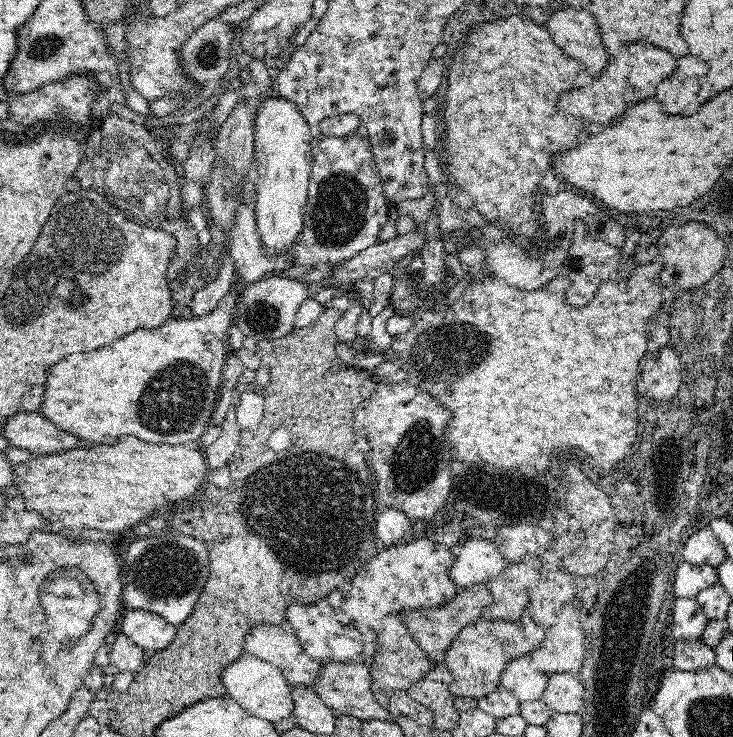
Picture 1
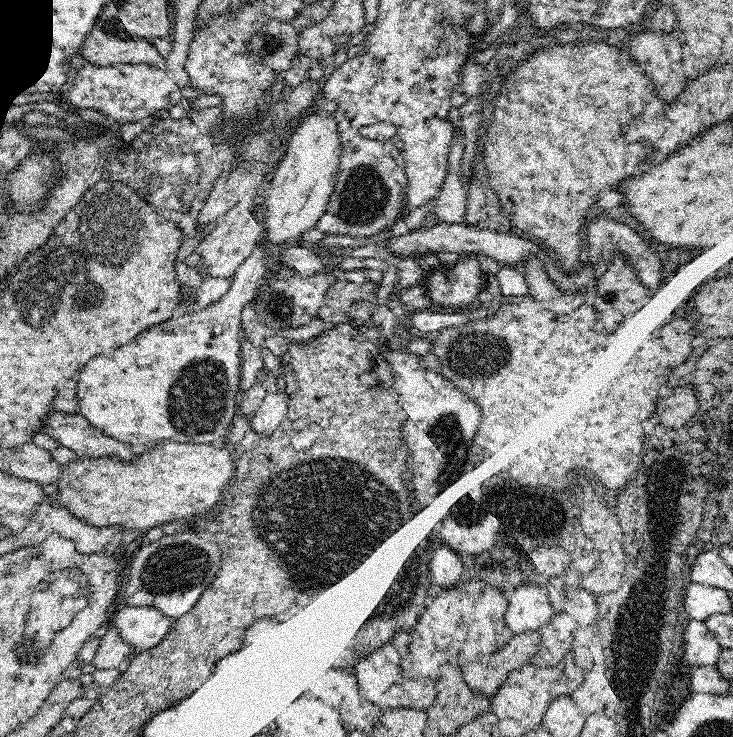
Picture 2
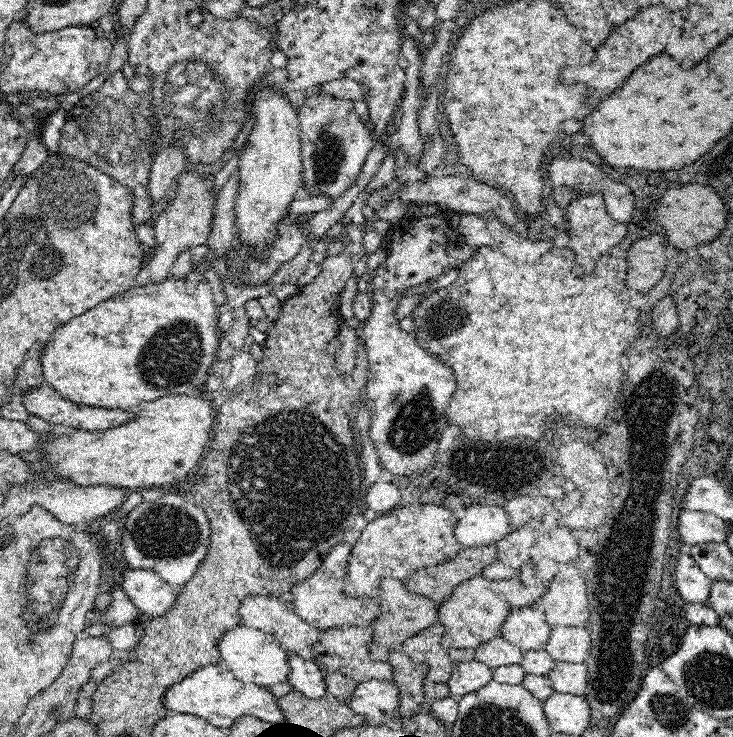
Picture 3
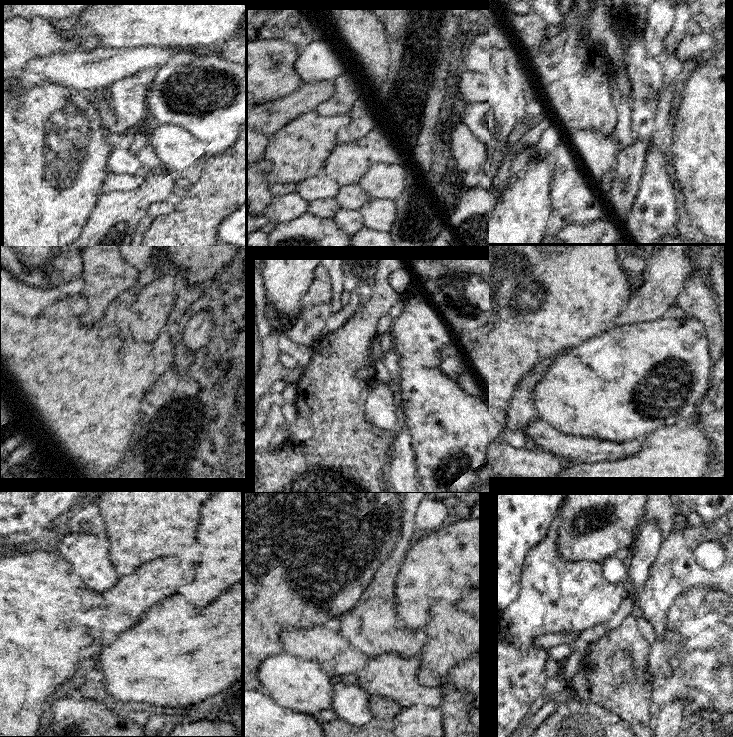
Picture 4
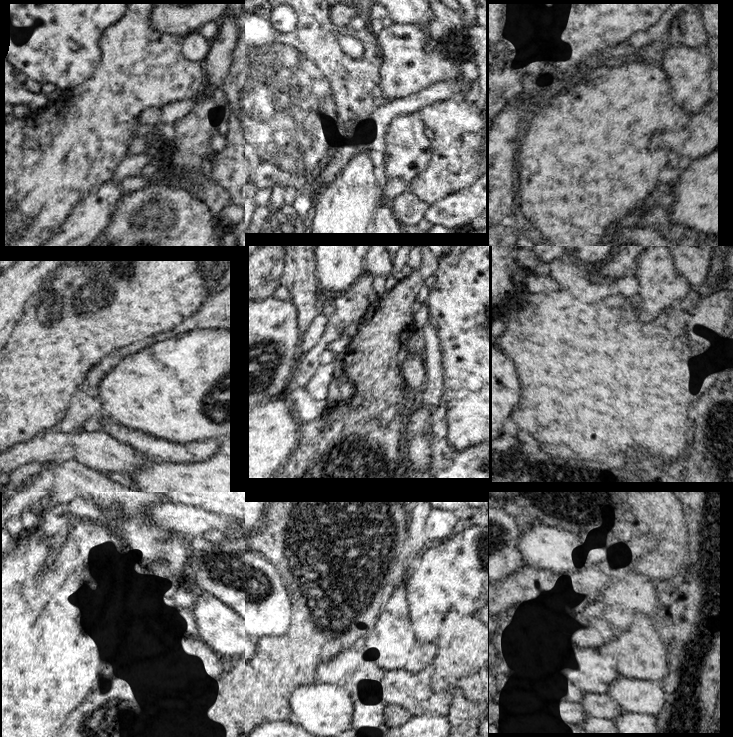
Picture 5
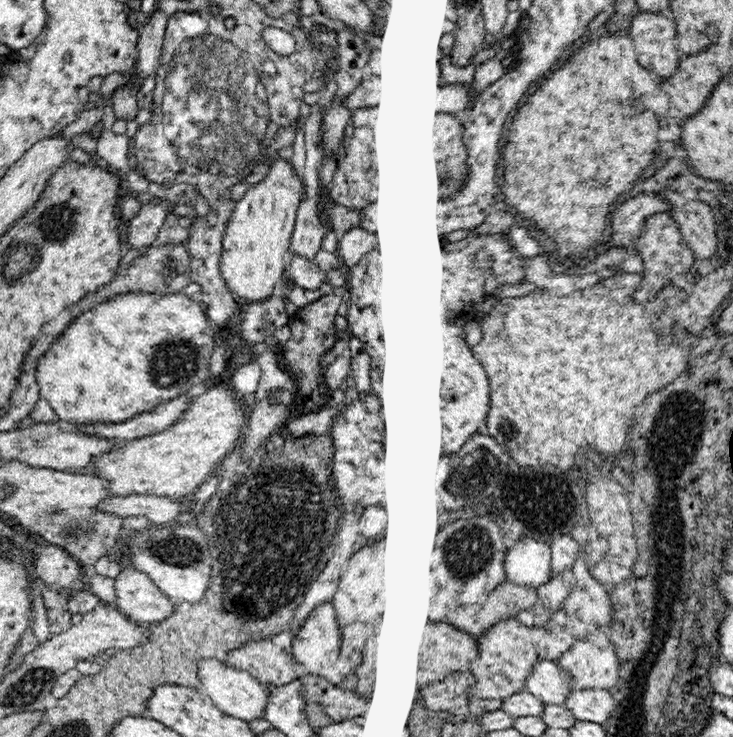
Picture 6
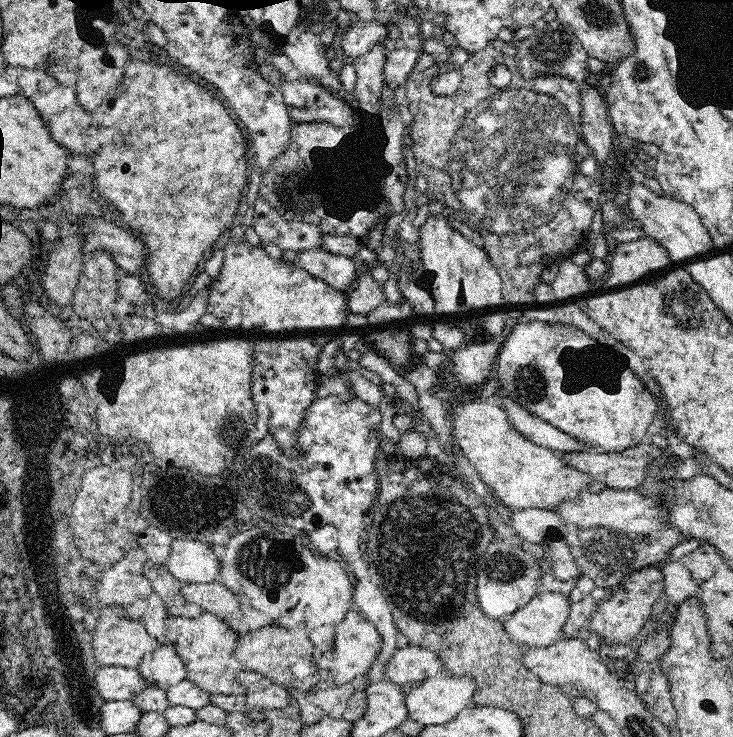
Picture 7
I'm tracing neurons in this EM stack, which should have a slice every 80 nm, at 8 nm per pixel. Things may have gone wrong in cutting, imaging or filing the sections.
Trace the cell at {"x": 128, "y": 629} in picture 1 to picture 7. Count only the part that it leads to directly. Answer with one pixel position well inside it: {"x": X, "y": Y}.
{"x": 539, "y": 623}

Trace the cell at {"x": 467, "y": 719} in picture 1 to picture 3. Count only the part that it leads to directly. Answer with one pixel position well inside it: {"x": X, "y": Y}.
{"x": 470, "y": 676}

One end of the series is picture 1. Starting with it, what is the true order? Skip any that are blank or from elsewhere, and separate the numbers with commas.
1, 2, 3, 4, 5, 6, 7

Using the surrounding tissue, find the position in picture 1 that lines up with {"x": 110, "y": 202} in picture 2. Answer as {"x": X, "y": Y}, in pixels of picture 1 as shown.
{"x": 84, "y": 213}

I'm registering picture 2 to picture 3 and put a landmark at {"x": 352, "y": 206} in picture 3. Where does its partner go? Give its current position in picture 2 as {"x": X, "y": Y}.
{"x": 385, "y": 239}

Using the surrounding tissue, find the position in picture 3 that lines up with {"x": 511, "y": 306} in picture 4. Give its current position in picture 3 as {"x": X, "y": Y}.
{"x": 28, "y": 275}

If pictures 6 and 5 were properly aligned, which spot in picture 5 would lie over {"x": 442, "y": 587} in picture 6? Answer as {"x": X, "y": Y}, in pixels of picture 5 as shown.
{"x": 476, "y": 587}

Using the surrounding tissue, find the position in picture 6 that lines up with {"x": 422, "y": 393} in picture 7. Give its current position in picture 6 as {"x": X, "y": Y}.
{"x": 288, "y": 380}

